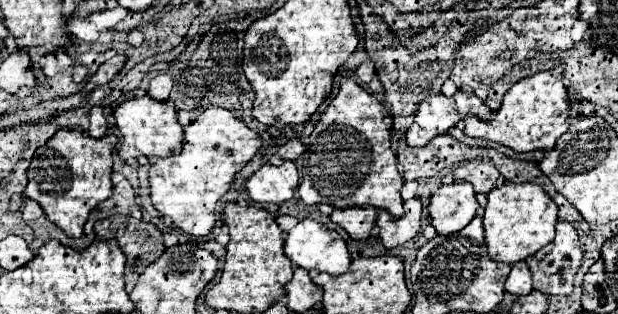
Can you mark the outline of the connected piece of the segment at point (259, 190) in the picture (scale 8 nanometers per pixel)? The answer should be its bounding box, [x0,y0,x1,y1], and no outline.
[246,161,299,203]

